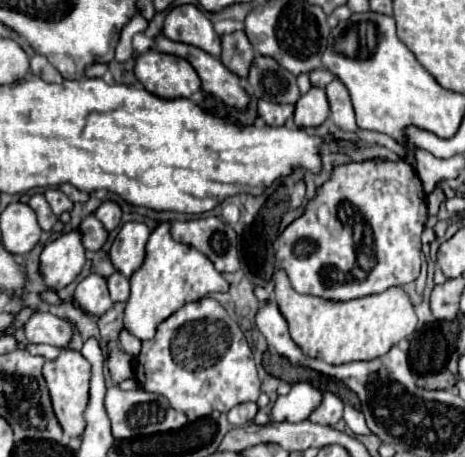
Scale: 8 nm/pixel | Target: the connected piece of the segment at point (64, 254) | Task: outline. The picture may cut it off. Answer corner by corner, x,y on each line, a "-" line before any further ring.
74,228
68,234
62,234
52,244
46,244
40,264
42,274
46,278
46,284
52,290
58,290
66,284
70,284
84,266
84,246
82,246
82,234
78,234
78,228

